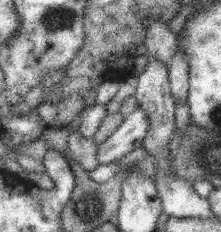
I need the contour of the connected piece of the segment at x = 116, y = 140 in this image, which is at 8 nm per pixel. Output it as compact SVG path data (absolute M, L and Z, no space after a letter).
M138 106L122 120L112 134L97 145L96 159L100 164L116 163L122 155L141 147L147 127L147 115Z

